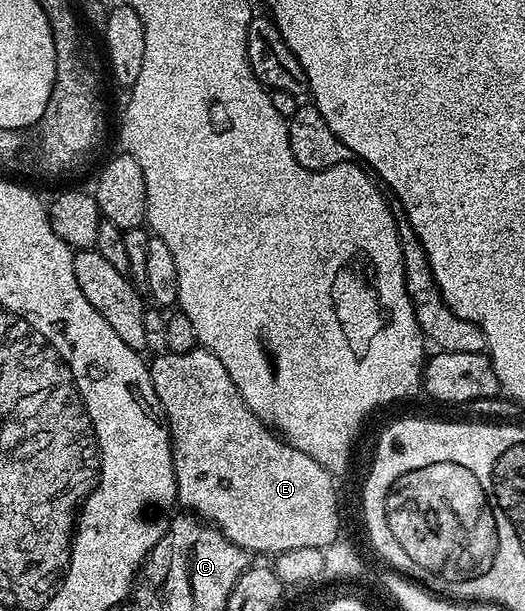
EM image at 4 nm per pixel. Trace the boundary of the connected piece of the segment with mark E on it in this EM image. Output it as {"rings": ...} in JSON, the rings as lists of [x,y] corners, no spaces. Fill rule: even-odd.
{"rings":[[[196,347],[184,353],[164,352],[150,362],[153,391],[157,391],[157,399],[163,408],[163,416],[167,422],[167,429],[171,433],[171,450],[173,451],[173,471],[177,483],[177,501],[186,512],[202,519],[206,524],[214,525],[222,531],[237,547],[255,553],[284,553],[293,547],[317,547],[323,549],[329,546],[340,536],[341,523],[339,523],[339,501],[335,498],[336,478],[317,459],[309,459],[305,451],[297,451],[288,445],[282,437],[276,435],[241,399],[233,379],[229,379],[229,371],[221,364],[221,359],[213,355],[208,349]]]}

